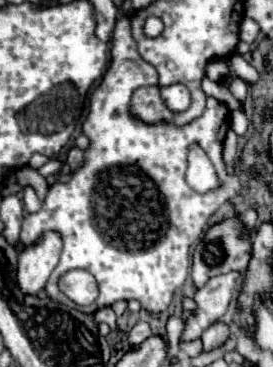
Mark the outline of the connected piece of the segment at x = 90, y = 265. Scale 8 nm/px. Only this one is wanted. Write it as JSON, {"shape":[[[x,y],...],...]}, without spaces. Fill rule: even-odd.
{"shape":[[[123,16],[115,24],[115,32],[111,38],[111,64],[105,72],[105,78],[91,94],[89,116],[83,122],[83,134],[89,138],[89,148],[85,150],[85,162],[71,174],[71,178],[65,184],[55,184],[49,188],[41,210],[35,214],[27,214],[21,228],[21,242],[27,246],[33,246],[47,232],[57,232],[61,236],[63,240],[61,258],[57,268],[49,276],[45,292],[51,300],[77,308],[85,314],[93,314],[95,310],[103,306],[111,306],[117,300],[131,300],[131,298],[139,300],[141,306],[149,312],[165,310],[173,298],[173,292],[179,286],[183,286],[189,274],[189,246],[203,236],[209,216],[223,202],[235,196],[241,188],[237,176],[229,176],[225,172],[225,164],[221,158],[223,140],[225,140],[225,132],[229,128],[229,116],[231,116],[229,108],[223,102],[211,98],[207,102],[207,110],[203,112],[203,116],[183,128],[173,128],[167,124],[147,126],[137,120],[131,120],[127,110],[131,92],[141,86],[157,86],[157,72],[151,64],[147,64],[139,56],[137,44],[131,36],[129,18]],[[191,144],[201,144],[201,148],[213,162],[215,172],[219,176],[219,186],[205,194],[191,190],[185,180],[187,152]],[[73,268],[83,268],[95,276],[99,284],[99,298],[95,300],[95,304],[79,306],[71,302],[59,290],[57,286],[59,276]]]}

